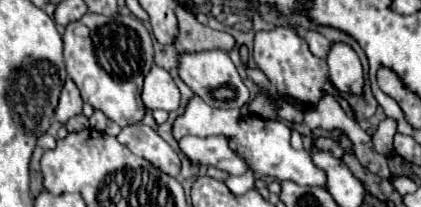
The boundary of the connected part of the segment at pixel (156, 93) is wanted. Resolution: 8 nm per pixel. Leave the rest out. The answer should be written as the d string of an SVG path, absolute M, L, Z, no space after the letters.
M158 65L152 67L144 81L142 89L142 101L146 109L164 109L164 111L176 111L180 107L180 89L176 87L170 73Z

